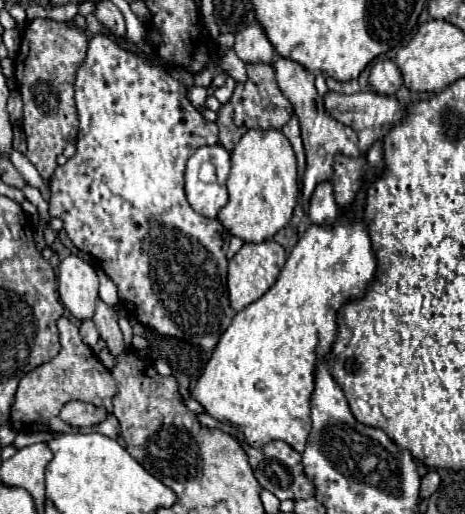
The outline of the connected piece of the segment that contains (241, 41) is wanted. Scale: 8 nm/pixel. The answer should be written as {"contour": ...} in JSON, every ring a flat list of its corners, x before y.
{"contour":[[249,25,239,31,233,49,243,63,273,63,277,57,275,47,269,43,261,25]]}

